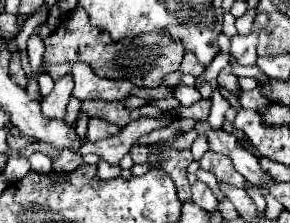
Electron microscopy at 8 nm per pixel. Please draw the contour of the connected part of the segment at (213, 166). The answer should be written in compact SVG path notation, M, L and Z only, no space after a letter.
M207 151L199 159L199 167L209 171L209 173L213 173L217 177L217 181L225 181L225 183L235 185L235 187L245 187L247 185L245 177L241 177L241 173L235 171L231 159L225 157L225 155L219 155L215 151Z

